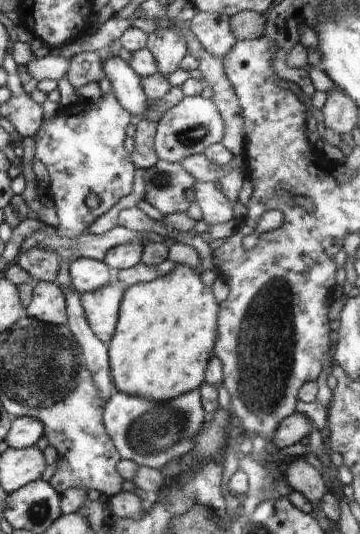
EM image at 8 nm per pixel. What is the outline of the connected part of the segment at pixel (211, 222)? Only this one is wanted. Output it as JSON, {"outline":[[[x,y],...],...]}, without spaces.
{"outline":[[[196,181],[194,183],[195,201],[202,210],[202,219],[213,229],[216,224],[234,218],[232,203],[224,197],[217,183]]]}

